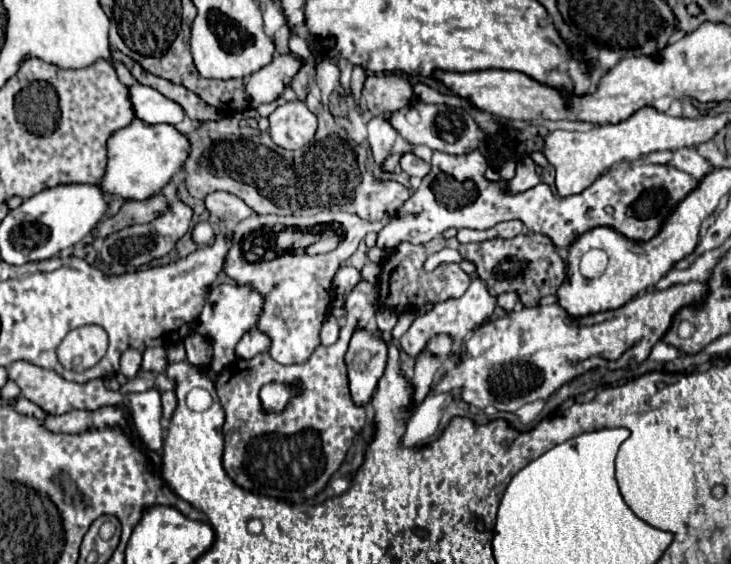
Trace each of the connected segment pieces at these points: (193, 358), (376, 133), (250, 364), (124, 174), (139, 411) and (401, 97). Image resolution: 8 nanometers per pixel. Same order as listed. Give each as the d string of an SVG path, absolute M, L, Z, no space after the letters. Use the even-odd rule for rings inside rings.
M197 332L189 334L185 338L185 352L187 352L187 362L197 366L197 368L203 368L211 362L211 356L213 356L213 346L209 344L209 340Z
M371 118L367 124L367 130L369 130L367 140L371 144L373 158L377 164L383 164L385 158L391 154L391 146L397 138L397 132L387 120L381 120L381 118Z
M359 282L345 298L347 314L339 340L331 346L321 344L307 362L283 366L267 352L261 352L251 360L237 360L219 372L215 390L225 410L223 468L237 486L287 502L305 502L327 486L331 474L341 466L353 436L367 424L365 408L355 406L349 394L345 352L357 328L379 332L375 308L377 310L377 286ZM273 380L299 380L305 390L285 412L263 414L259 390Z
M135 118L107 140L107 168L99 182L101 192L125 200L147 200L159 192L189 156L189 140L169 124L145 124Z
M151 388L141 394L129 392L127 402L131 406L133 414L133 426L143 440L143 444L151 452L159 452L163 446L163 428L159 424L161 418L161 392L157 388Z
M375 74L365 80L363 98L373 116L389 116L411 102L413 88L403 76Z

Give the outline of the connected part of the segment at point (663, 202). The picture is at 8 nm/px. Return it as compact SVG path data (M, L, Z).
M479 150L461 154L461 156L453 156L453 154L445 154L445 152L433 152L431 172L423 178L417 192L401 206L401 218L391 220L379 232L377 246L383 250L391 250L401 242L423 244L423 242L433 240L435 236L439 236L447 228L487 230L499 222L507 222L507 220L521 220L531 232L539 232L543 236L549 236L557 248L569 248L579 236L583 236L585 232L599 228L599 226L613 228L615 232L619 232L621 236L625 236L627 240L633 240L633 242L649 242L653 236L657 236L661 232L665 220L673 214L677 204L681 200L685 200L685 196L689 196L689 192L693 192L693 188L697 188L697 184L699 184L699 180L695 180L687 172L677 170L675 166L661 166L661 164L627 166L627 164L623 164L623 166L617 166L617 168L601 174L589 188L585 188L581 194L575 194L575 196L559 198L551 192L551 188L547 184L537 184L535 188L527 190L525 194L511 196L511 194L503 192L505 182L497 182L497 184L487 182L485 170L487 170L487 160L483 158L483 154Z

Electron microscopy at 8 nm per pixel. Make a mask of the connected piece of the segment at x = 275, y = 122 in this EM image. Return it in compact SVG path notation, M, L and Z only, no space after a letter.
M301 100L277 106L277 110L269 116L269 124L271 140L285 150L303 148L317 130L315 114Z

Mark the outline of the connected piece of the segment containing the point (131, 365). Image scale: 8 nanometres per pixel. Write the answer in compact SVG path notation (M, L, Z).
M129 348L121 354L121 372L127 376L127 378L135 378L137 376L137 370L141 366L141 352L135 350L135 348Z

